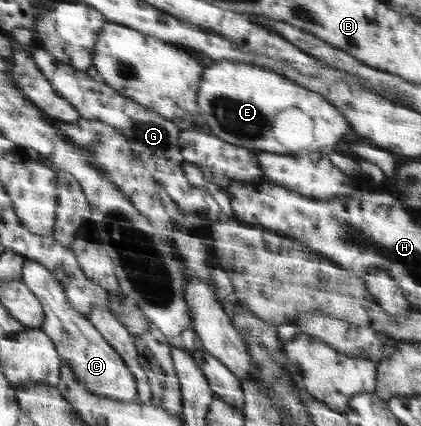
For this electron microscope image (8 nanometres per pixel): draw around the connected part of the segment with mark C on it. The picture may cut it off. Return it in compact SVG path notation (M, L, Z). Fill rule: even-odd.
M24 258L24 268L22 281L32 290L36 297L40 299L40 303L44 309L44 322L41 323L40 329L49 338L52 338L53 344L57 350L57 353L61 356L62 363L69 363L72 370L76 373L76 379L80 381L80 384L84 384L88 390L94 392L94 394L100 394L100 396L106 396L111 400L133 401L137 399L139 395L139 389L136 385L136 377L132 371L128 368L127 362L123 360L119 353L104 339L104 336L96 328L96 325L92 323L83 313L80 313L77 309L72 307L72 304L65 298L65 289L57 278L53 278L53 272L47 270L41 263Z

